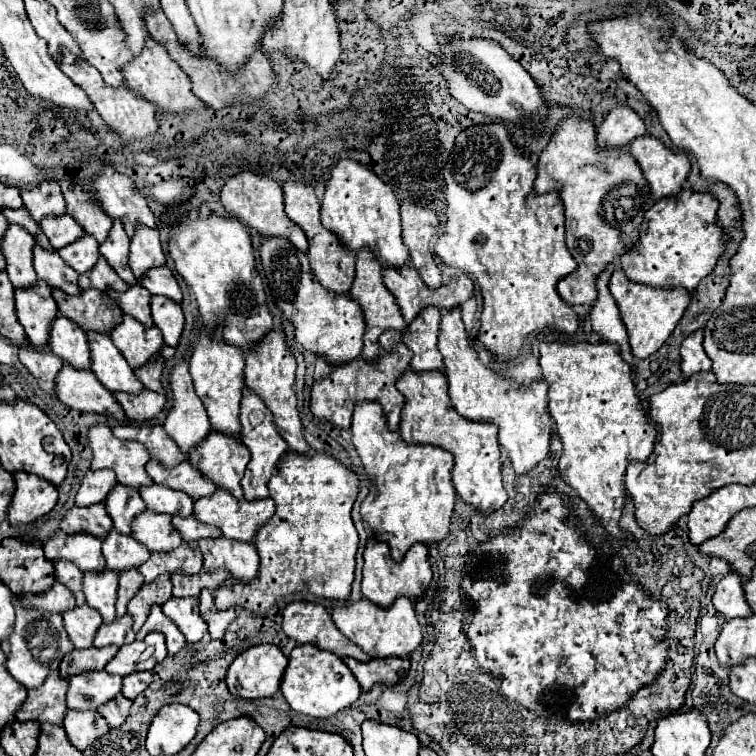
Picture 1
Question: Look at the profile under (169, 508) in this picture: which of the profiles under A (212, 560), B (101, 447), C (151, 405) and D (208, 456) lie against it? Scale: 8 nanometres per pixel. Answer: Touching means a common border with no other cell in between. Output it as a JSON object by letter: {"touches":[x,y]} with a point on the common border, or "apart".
{"A":"apart","B":{"touches":[146,486]},"C":"apart","D":"apart"}

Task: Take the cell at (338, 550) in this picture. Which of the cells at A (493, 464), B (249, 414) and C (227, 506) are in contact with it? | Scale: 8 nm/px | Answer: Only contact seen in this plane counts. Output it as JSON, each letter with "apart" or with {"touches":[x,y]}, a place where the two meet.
{"A":"apart","B":{"touches":[274,474]},"C":{"touches":[269,519]}}

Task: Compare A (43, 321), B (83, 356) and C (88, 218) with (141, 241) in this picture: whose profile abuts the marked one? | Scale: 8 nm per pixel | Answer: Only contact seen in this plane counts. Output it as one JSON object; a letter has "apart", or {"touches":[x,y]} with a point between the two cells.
{"A":"apart","B":"apart","C":"apart"}

